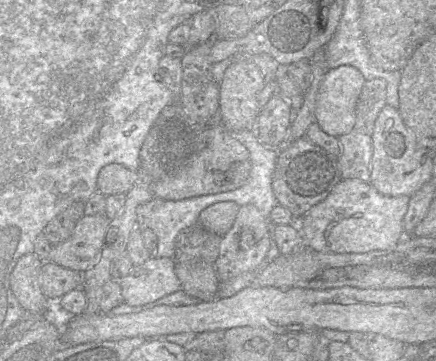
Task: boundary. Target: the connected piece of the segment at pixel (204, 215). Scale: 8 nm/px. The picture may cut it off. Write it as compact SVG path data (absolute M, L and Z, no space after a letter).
M233 201L218 202L205 208L198 218L204 229L224 236L233 226L240 206Z

